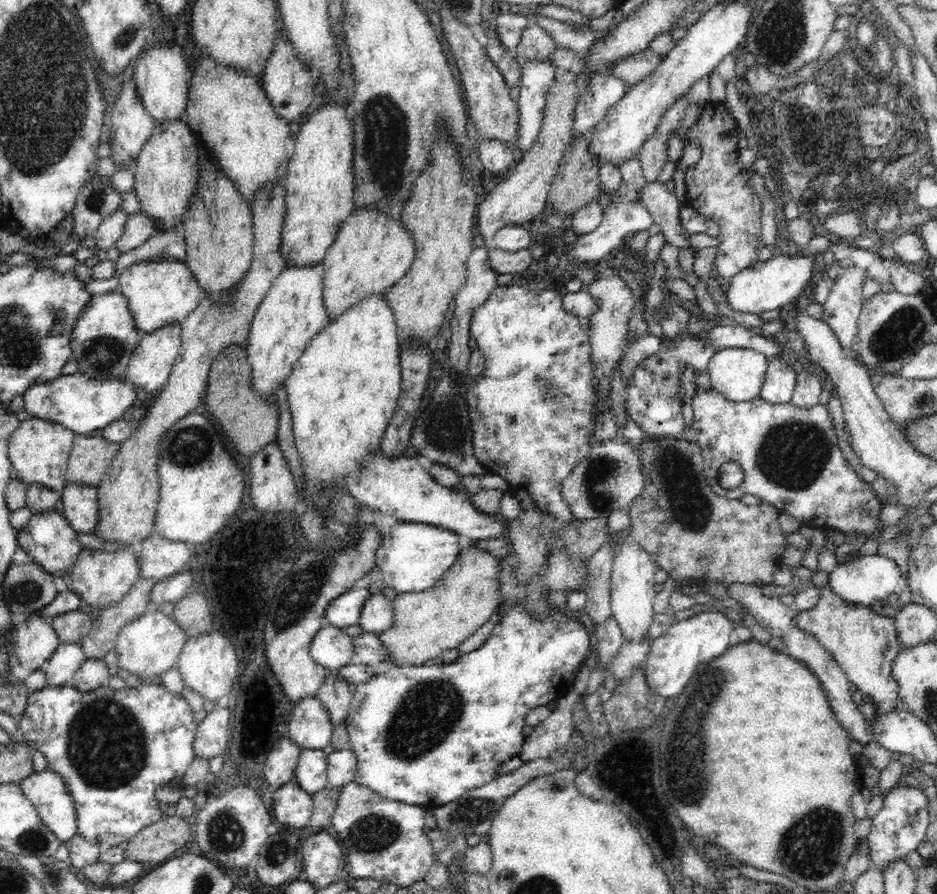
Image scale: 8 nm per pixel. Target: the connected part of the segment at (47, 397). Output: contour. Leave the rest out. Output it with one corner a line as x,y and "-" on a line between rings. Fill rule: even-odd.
83,372
62,375
30,387
23,398
23,408
28,416
51,420
76,435
89,435
94,429
108,426
112,421
122,419
127,410
137,402
139,389
126,383
127,377
105,377
96,380

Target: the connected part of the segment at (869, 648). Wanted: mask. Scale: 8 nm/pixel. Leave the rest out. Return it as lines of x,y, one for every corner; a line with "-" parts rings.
819,570
812,573
812,583
820,590
819,601
810,612
796,611
795,624
830,652
847,680
876,705
876,714
899,710
900,695
892,675
892,662
901,652
901,641
896,633
894,617
888,617
879,609
872,611
868,606
847,604
831,589
828,573

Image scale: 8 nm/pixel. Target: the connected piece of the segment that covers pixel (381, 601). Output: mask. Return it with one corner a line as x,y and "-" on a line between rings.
371,594
364,601
359,625
364,631
378,636
391,626
393,616
393,601
382,594

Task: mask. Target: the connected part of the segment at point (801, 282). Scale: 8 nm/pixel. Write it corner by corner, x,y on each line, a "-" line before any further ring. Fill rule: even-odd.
778,254
778,258
771,258
766,262
758,261
725,283
726,303
730,305
730,309
738,313
746,312
754,315
781,309
790,300
794,302
794,298
800,298
802,288
806,286
806,282
810,282
812,272
814,272
814,258
804,254
792,255
792,258
784,258
784,255

